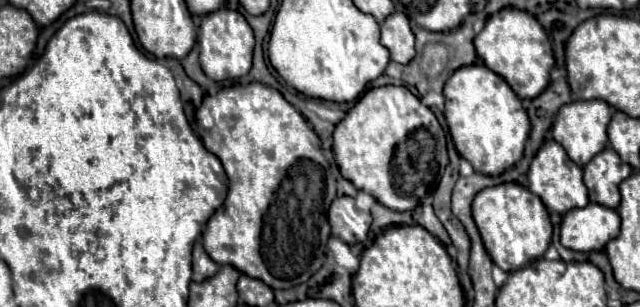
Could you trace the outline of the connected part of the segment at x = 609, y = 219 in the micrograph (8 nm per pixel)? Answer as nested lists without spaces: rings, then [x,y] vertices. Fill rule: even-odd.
[[[587,204],[585,208],[569,210],[563,216],[563,222],[561,222],[561,244],[565,248],[569,248],[569,250],[575,250],[575,252],[603,250],[609,240],[619,236],[619,226],[621,226],[621,218],[619,218],[619,214],[615,210],[599,206],[599,204]]]

